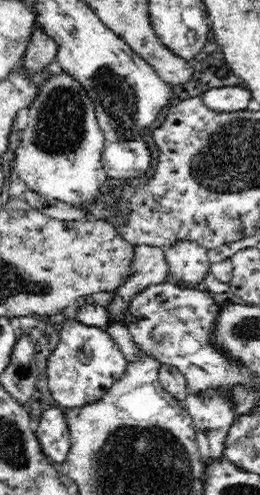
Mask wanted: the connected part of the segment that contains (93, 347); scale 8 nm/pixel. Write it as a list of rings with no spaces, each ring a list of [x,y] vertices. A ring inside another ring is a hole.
[[[66,319],[59,333],[59,344],[48,362],[48,388],[55,401],[69,409],[98,402],[127,368],[126,355],[104,327],[87,326],[76,319]]]

